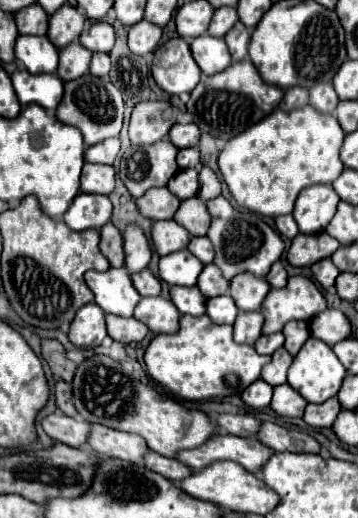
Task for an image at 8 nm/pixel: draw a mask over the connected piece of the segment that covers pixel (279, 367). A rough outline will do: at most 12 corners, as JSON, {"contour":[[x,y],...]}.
{"contour":[[286,348],[272,354],[262,368],[262,378],[270,386],[286,382],[292,362]]}

